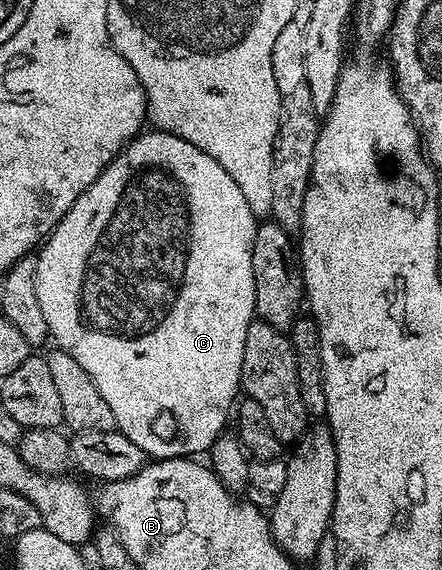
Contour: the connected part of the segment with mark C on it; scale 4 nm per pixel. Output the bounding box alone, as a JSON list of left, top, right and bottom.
[34,129,258,460]

